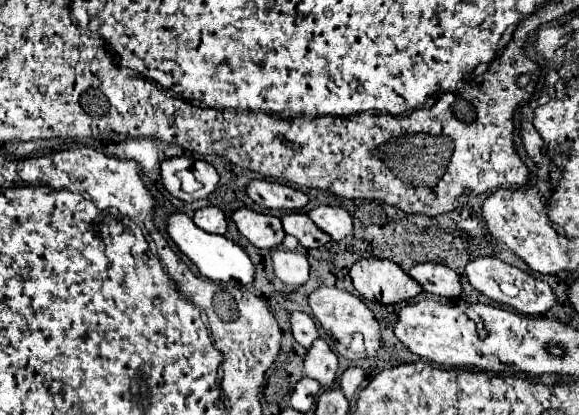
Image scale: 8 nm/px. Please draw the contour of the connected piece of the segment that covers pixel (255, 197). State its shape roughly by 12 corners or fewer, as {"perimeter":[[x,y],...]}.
{"perimeter":[[267,180],[249,182],[253,202],[295,212],[309,204],[301,190]]}

